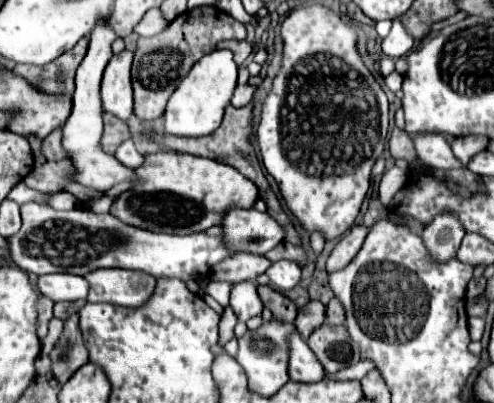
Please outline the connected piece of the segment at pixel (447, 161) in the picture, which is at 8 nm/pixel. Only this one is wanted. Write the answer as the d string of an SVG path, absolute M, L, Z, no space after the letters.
M426 135L414 141L418 159L432 169L460 169L462 163L454 157L450 145L440 135Z

